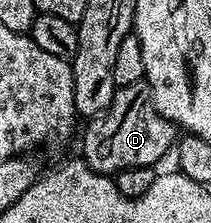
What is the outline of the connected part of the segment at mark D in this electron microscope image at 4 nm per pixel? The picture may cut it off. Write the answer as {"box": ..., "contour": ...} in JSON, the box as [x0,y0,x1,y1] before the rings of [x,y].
{"box":[81,82,179,177],"contour":[[[142,82],[118,88],[113,95],[111,106],[100,116],[92,117],[85,128],[85,137],[81,140],[81,152],[91,170],[103,176],[112,177],[124,168],[160,165],[165,155],[179,139],[179,129],[167,118],[163,118],[159,110],[155,110],[148,84]]]}

